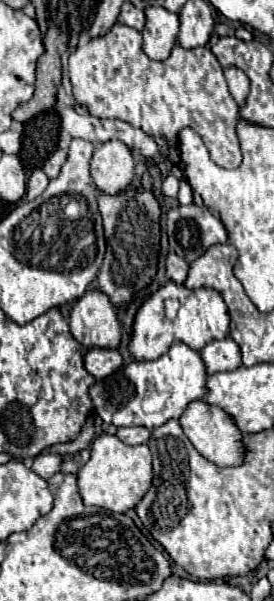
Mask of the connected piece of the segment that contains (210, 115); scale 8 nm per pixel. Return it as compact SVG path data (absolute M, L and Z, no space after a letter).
M116 23L108 35L78 47L68 59L68 71L76 103L92 115L128 121L144 133L164 139L176 139L180 129L194 127L220 167L240 165L236 137L240 107L226 87L220 63L206 47L184 49L176 45L168 61L152 61L142 51L142 35L134 27Z

